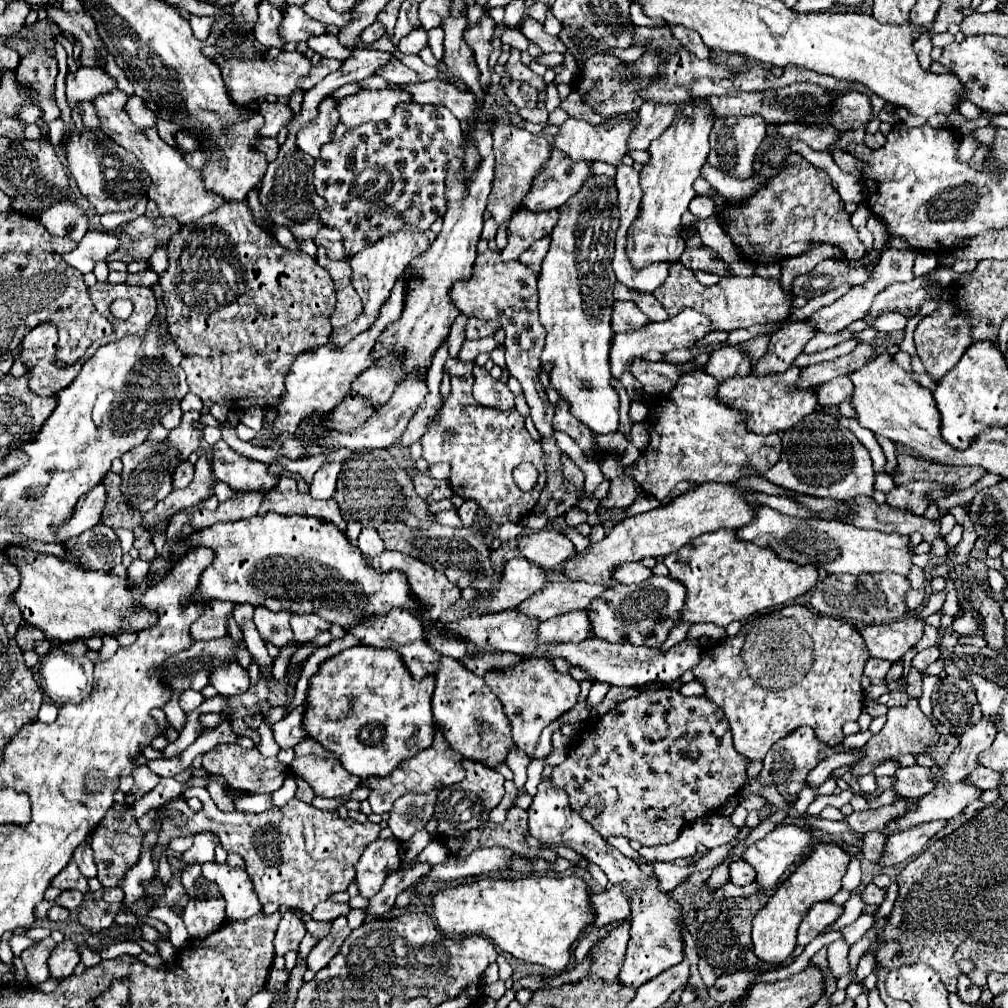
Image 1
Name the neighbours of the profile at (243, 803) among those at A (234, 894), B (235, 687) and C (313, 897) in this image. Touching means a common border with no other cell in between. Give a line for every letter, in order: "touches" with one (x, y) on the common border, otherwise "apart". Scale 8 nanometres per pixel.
A: apart
B: apart
C: touches (254, 813)

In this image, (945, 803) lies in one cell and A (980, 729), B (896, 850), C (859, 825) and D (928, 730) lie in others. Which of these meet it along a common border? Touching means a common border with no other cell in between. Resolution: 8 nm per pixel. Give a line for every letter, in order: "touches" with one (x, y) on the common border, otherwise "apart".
A: touches (951, 782)
B: touches (917, 824)
C: touches (900, 816)
D: apart

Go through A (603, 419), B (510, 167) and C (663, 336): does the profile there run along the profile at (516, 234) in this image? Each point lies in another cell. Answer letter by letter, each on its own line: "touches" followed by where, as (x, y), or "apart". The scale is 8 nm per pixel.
A: touches (556, 222)
B: touches (513, 215)
C: apart

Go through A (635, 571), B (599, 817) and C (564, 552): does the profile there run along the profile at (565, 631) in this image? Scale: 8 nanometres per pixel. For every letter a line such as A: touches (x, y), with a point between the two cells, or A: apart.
A: apart
B: apart
C: apart

